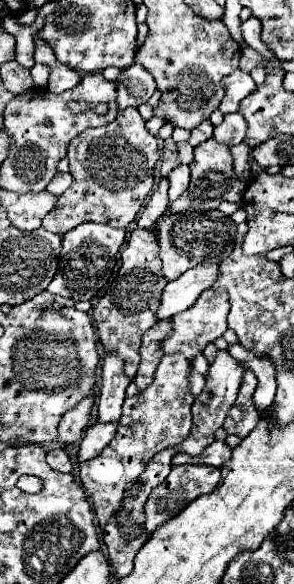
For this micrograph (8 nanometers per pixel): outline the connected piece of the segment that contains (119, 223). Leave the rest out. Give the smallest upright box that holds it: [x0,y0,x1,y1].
[43,107,159,235]

